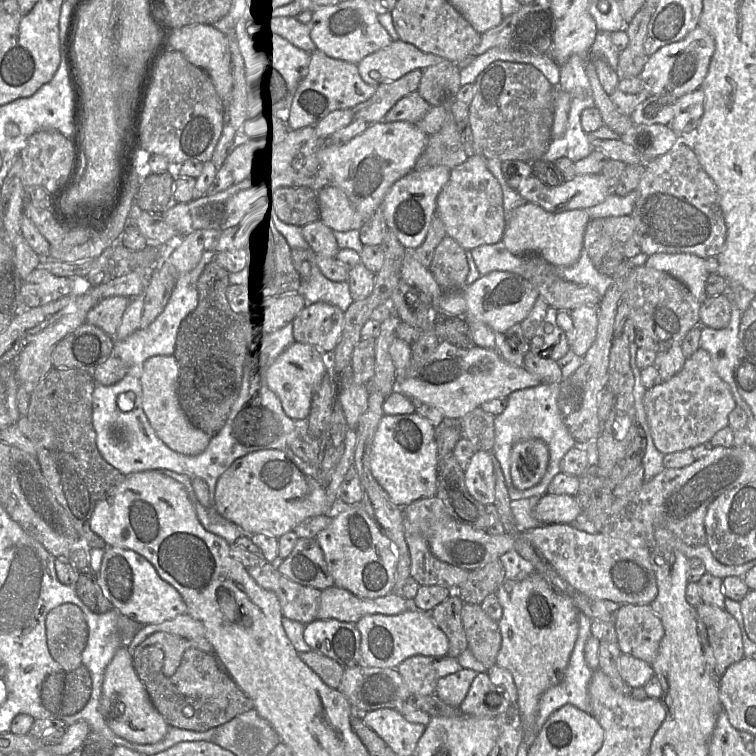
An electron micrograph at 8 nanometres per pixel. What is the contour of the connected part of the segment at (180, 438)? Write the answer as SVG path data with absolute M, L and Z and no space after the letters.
M174 355L153 356L146 360L141 384L144 413L156 435L173 451L184 455L196 455L209 443L207 433L193 426L183 413L177 397L179 366Z

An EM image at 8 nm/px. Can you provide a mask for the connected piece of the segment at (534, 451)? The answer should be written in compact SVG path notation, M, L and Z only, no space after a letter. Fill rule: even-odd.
M541 439L517 442L510 453L510 475L514 488L529 489L544 477L549 463L549 449Z

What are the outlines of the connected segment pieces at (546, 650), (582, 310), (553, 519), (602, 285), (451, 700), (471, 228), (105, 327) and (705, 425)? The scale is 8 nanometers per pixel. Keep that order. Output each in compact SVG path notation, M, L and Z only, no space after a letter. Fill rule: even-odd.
M539 574L521 580L506 579L496 595L503 614L499 620L502 644L497 664L513 676L518 689L517 709L524 724L534 726L541 696L561 682L578 637L580 610L573 601L551 588Z
M581 306L569 312L575 328L576 339L571 350L583 357L592 346L597 333L598 309L596 306Z
M549 494L540 496L534 508L534 516L544 524L571 523L583 514L575 496L567 494Z
M583 248L576 263L571 266L555 266L557 273L563 279L579 285L594 288L601 298L612 283L612 277L600 273L593 265L587 251Z
M464 668L447 675L438 681L435 695L452 707L460 707L477 675L474 670Z
M475 153L450 170L450 178L437 198L436 213L445 226L447 236L466 251L502 241L506 228L502 189L488 169L485 157Z
M111 296L97 303L86 316L86 322L114 337L129 302L126 296Z
M702 348L686 359L679 373L647 389L644 395L650 434L663 455L709 442L719 430L729 426L729 415L736 407L728 384L718 376L709 353Z

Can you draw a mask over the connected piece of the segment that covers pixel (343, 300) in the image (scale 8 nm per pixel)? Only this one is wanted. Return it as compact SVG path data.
M314 262L311 263L310 277L303 281L301 293L308 303L329 303L343 312L346 312L354 302L349 283L329 280L322 275Z

